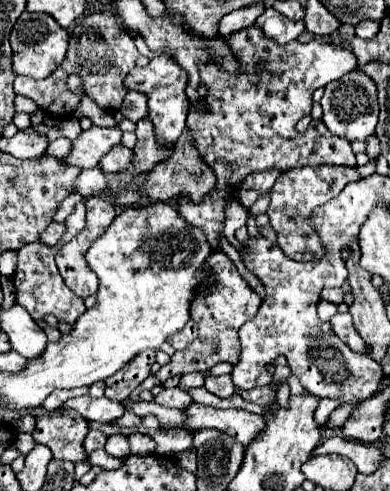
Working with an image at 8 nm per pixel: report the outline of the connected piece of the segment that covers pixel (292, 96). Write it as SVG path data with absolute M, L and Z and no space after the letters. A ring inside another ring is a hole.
M256 25L232 33L228 37L228 43L238 55L246 73L236 77L228 75L216 65L202 67L200 77L208 87L208 93L204 97L206 107L196 109L194 105L190 105L186 119L194 149L202 155L204 163L216 175L216 189L204 195L198 205L194 205L194 201L186 193L178 197L180 217L190 225L200 227L212 249L220 247L226 209L230 201L236 199L236 189L248 175L270 169L284 173L294 167L324 163L356 165L350 143L328 133L322 121L312 121L304 133L296 131L296 123L312 109L312 93L356 67L356 57L350 49L320 43L316 39L310 43L290 41L288 45L278 45L274 41L268 41L262 31L256 29ZM256 65L266 65L260 76L254 73Z

